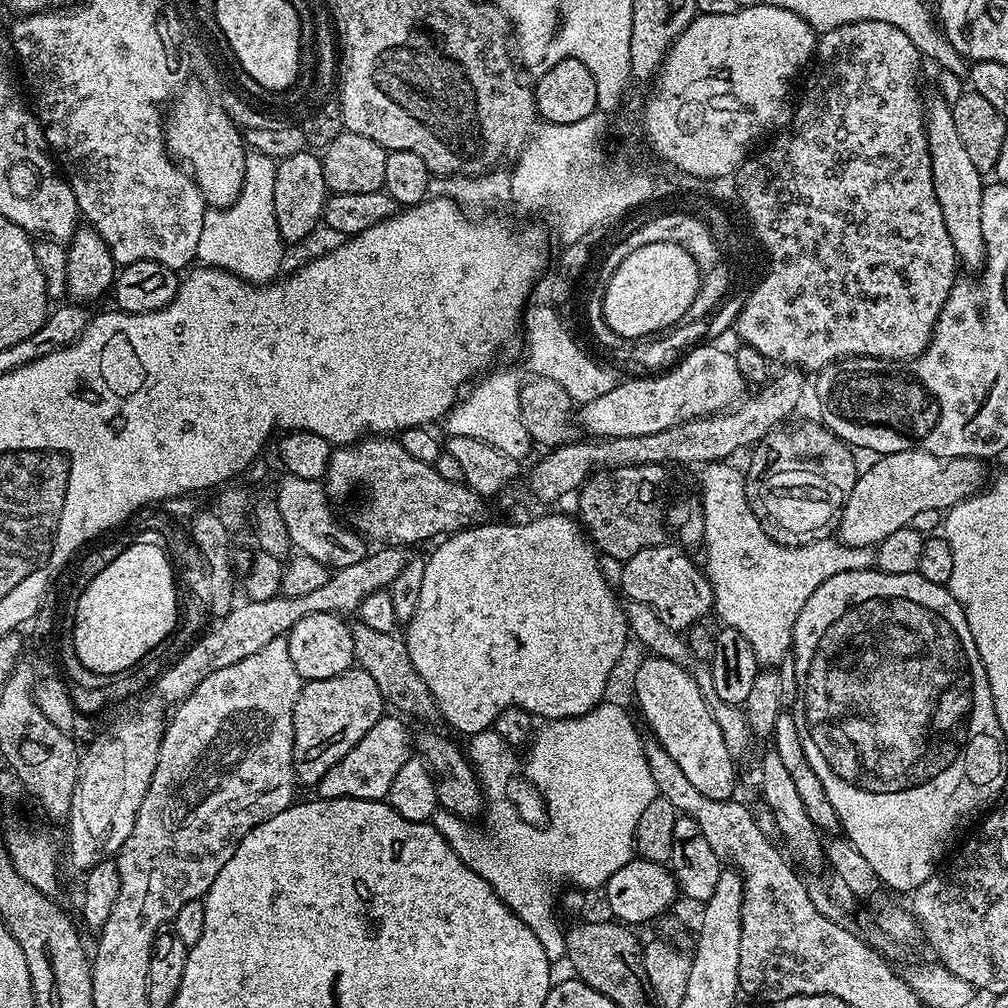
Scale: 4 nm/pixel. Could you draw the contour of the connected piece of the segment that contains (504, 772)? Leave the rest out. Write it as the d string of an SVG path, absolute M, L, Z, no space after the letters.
M601 702L586 714L569 720L547 721L544 729L533 735L524 764L512 753L515 752L513 745L505 742L495 730L475 733L466 752L484 792L486 811L482 818L487 825L492 825L492 831L484 836L469 833L454 818L439 825L440 833L448 839L458 858L462 858L474 874L490 882L498 898L534 930L534 938L542 942L542 950L546 950L548 959L553 962L561 959L565 949L562 926L560 928L556 921L558 908L555 903L552 905L552 884L583 890L603 889L614 870L622 870L626 862L633 860L638 817L658 795L644 757L642 736L636 733L622 705L608 703Z

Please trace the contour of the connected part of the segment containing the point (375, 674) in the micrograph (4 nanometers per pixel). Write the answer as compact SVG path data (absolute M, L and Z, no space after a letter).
M355 621L351 625L352 637L354 638L355 663L366 670L374 682L378 685L379 693L389 707L397 713L404 712L420 719L432 720L439 717L439 708L436 699L423 682L422 676L414 669L407 643L395 633L380 632L369 628L361 621Z

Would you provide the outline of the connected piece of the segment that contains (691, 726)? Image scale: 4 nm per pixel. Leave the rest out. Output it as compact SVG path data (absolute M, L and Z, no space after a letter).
M649 655L647 659L636 668L636 704L645 722L652 727L651 735L659 740L666 754L678 762L682 774L686 774L702 794L715 800L733 799L738 764L730 750L726 750L722 730L718 730L710 706L706 706L698 682L682 664L661 656Z

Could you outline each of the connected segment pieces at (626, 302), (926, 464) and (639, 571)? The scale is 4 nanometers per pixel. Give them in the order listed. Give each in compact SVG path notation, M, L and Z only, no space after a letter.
M650 242L650 246L642 246L642 250L628 255L604 285L605 322L621 339L663 333L676 326L692 308L701 277L699 266L682 246L674 242Z
M911 448L905 452L895 452L889 456L880 456L868 469L861 471L854 485L846 494L844 511L838 521L838 539L841 544L849 544L855 548L876 546L894 530L911 525L914 514L921 510L947 510L955 508L967 500L969 496L977 495L985 487L983 459L974 456L959 456L946 458L924 452L921 448Z
M676 542L650 546L646 550L638 550L638 554L623 561L621 568L624 569L620 572L623 595L634 602L642 602L642 606L650 606L650 610L654 610L654 614L658 614L666 626L679 633L683 633L684 628L691 624L698 623L714 608L712 584L708 581L705 569L699 563L696 565L687 554Z

